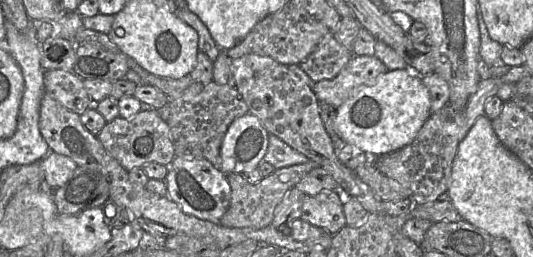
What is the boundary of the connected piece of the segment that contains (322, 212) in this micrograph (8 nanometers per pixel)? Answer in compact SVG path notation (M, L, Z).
M333 190L305 196L300 218L335 234L347 225L343 212L342 193Z

